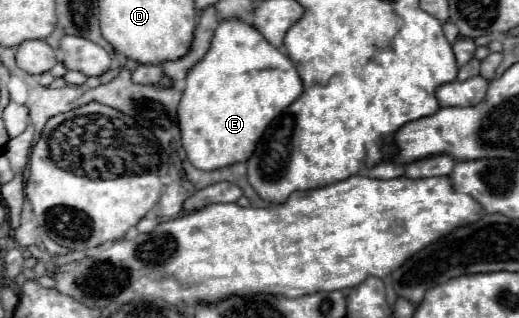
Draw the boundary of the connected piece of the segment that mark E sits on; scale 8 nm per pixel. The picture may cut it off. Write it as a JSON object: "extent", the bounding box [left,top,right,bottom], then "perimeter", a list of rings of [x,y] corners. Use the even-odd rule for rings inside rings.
{"extent":[177,18,303,170],"perimeter":[[[239,18],[223,20],[211,38],[207,54],[189,70],[177,110],[189,162],[201,170],[245,162],[269,122],[301,92],[303,82],[283,52],[271,46],[251,24]],[[271,64],[279,64],[279,68]]]}

